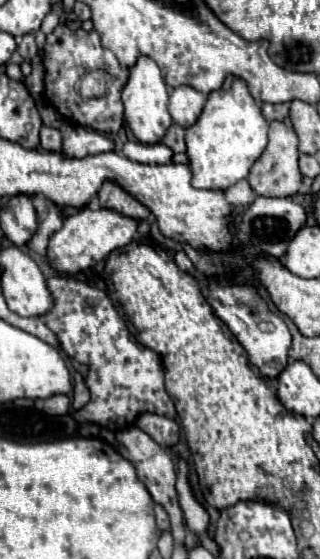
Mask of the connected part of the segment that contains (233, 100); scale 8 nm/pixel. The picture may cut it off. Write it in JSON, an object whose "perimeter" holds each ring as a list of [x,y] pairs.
{"perimeter":[[[230,75],[218,91],[208,95],[200,119],[186,129],[186,145],[192,185],[196,189],[226,191],[240,179],[248,177],[250,167],[268,145],[268,121],[262,117],[244,79]]]}

